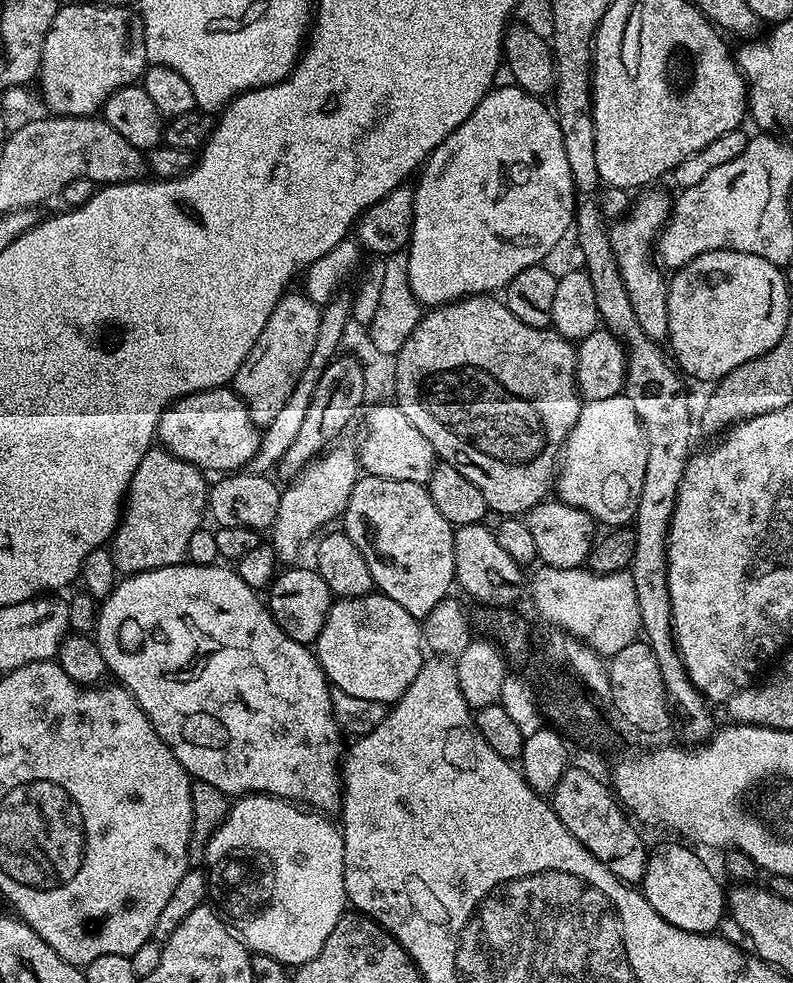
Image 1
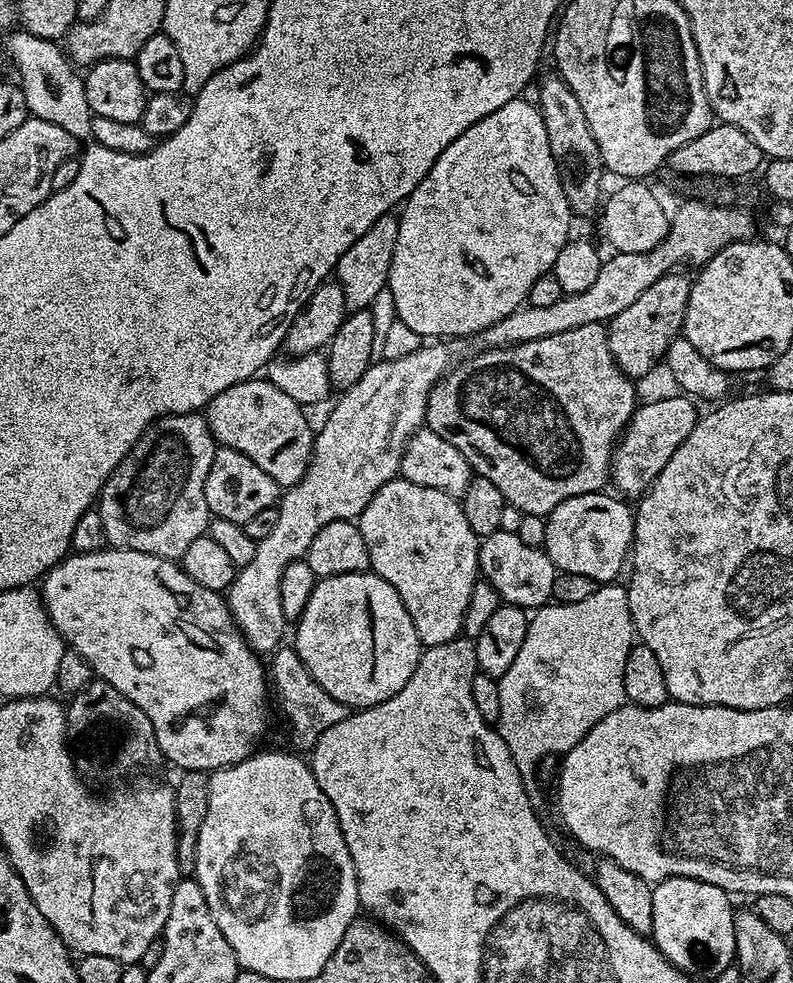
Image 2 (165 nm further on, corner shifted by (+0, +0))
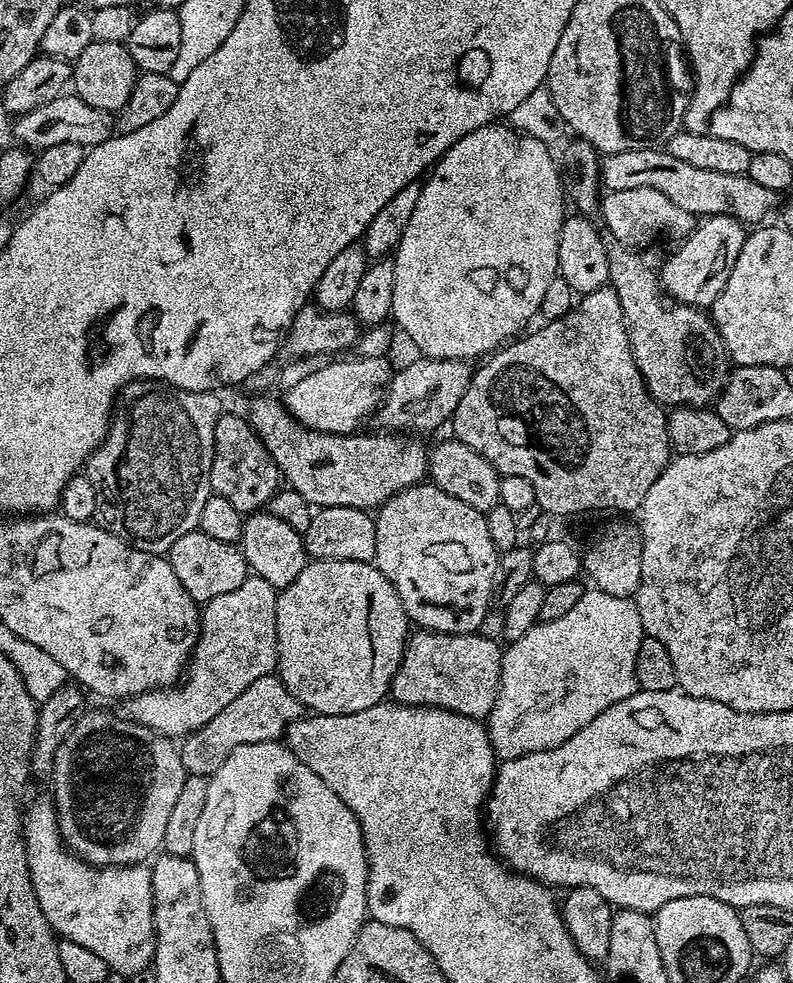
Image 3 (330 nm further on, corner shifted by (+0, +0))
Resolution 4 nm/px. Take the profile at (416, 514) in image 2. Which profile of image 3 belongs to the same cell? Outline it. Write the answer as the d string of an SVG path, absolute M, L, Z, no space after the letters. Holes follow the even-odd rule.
M421 482L413 488L394 494L380 505L374 516L376 522L376 559L378 571L394 586L404 607L404 613L417 629L446 634L479 633L482 618L494 604L496 561L498 553L486 530L485 513L458 502L436 484Z

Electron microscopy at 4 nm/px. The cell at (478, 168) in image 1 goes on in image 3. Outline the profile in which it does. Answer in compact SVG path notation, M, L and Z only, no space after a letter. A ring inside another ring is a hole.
M493 122L482 126L478 130L474 130L470 134L466 134L466 138L458 138L458 142L454 142L450 146L450 150L446 150L446 154L441 156L435 164L432 165L427 173L426 179L420 184L420 193L418 194L418 206L414 206L414 214L410 214L410 222L406 222L406 230L402 230L402 238L398 242L394 253L392 265L394 266L394 302L392 303L391 319L394 321L395 327L410 334L411 341L418 346L421 357L430 360L467 360L475 361L475 356L479 358L487 357L489 354L497 351L501 346L509 343L513 338L519 337L525 331L524 323L527 320L537 319L540 307L542 306L542 297L546 294L546 289L550 287L550 282L558 274L558 234L562 230L566 219L566 197L564 195L564 185L557 161L552 161L553 149L537 140L534 137L528 136L526 133L516 131L513 127L504 122Z

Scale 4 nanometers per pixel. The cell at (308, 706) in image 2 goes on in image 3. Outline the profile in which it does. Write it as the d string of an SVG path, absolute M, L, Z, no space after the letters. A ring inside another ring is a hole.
M273 674L258 678L226 710L214 714L206 726L202 726L196 732L183 737L179 745L182 766L190 776L211 777L213 772L222 766L222 762L238 746L246 746L254 742L270 742L280 740L287 733L288 727L302 715L302 705L292 695L290 690L280 680L279 675Z

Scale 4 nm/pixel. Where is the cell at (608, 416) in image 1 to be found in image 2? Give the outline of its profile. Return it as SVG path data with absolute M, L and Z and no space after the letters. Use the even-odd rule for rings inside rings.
M683 394L664 396L661 400L652 400L649 404L641 403L613 451L610 469L610 484L621 497L639 498L648 491L658 474L662 474L662 466L674 458L674 450L686 442L686 434L694 430L698 419L697 405Z

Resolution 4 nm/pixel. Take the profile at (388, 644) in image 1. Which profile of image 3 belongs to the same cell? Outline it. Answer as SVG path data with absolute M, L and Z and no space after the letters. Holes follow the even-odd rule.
M314 560L276 597L276 667L290 694L309 713L322 716L358 714L389 695L392 679L404 657L410 621L391 582L372 562Z

